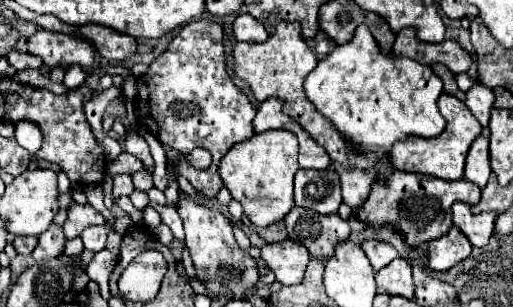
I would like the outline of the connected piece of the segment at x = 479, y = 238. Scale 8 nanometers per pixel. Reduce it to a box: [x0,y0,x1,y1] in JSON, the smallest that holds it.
[451,202,497,248]

